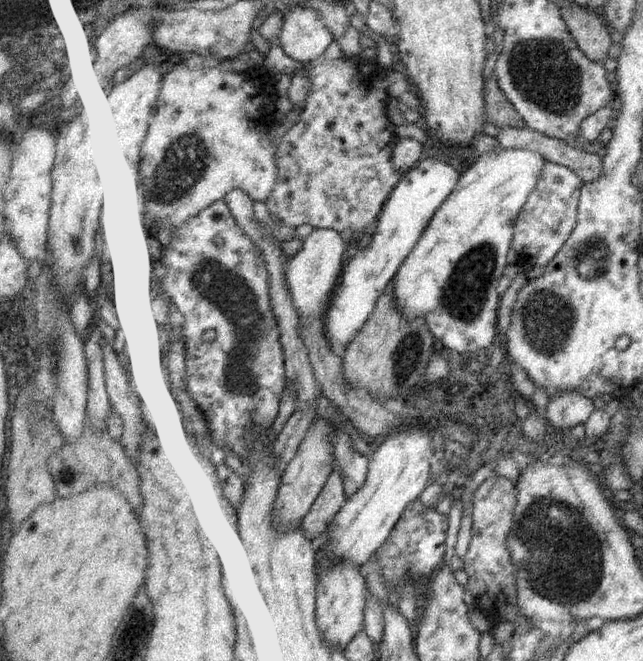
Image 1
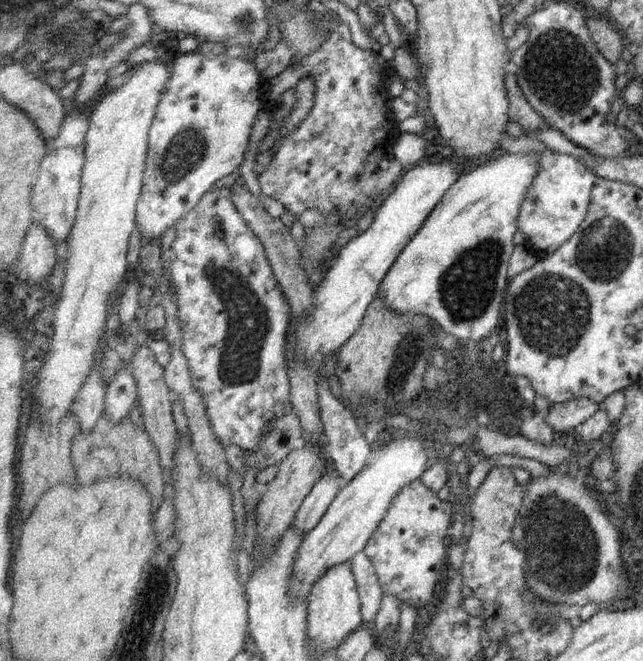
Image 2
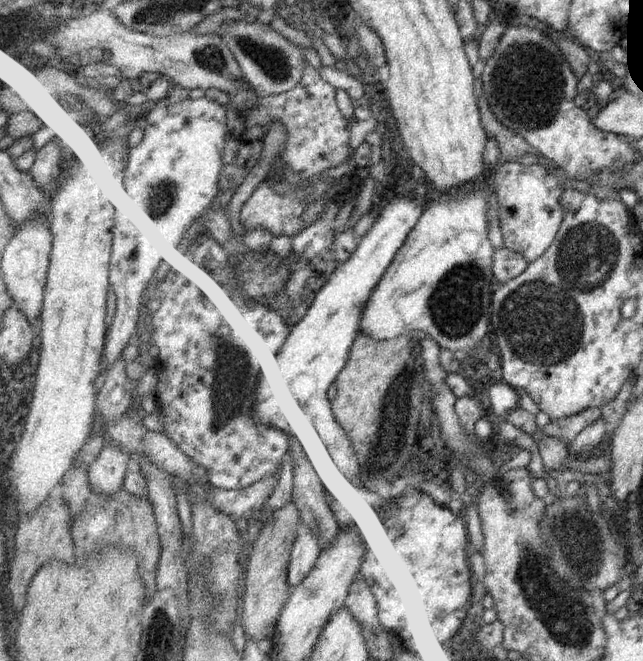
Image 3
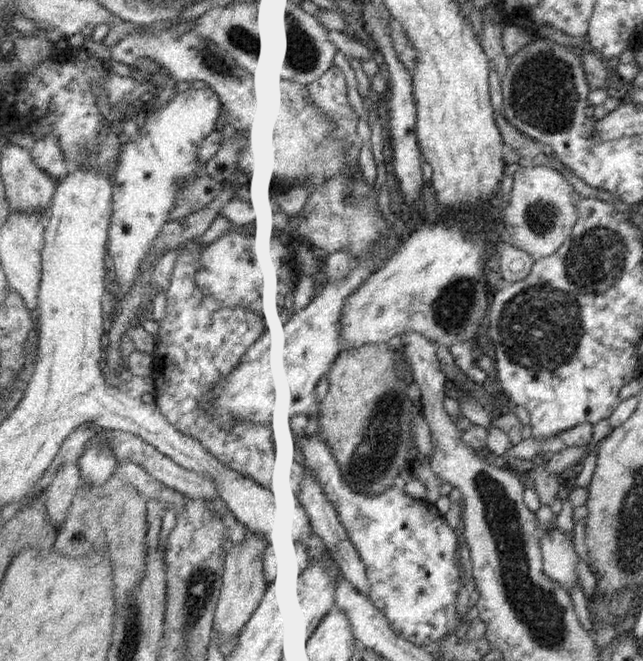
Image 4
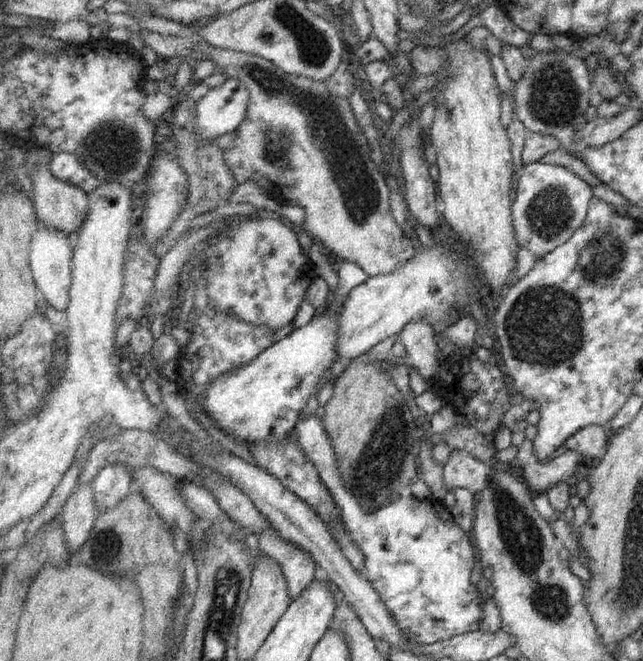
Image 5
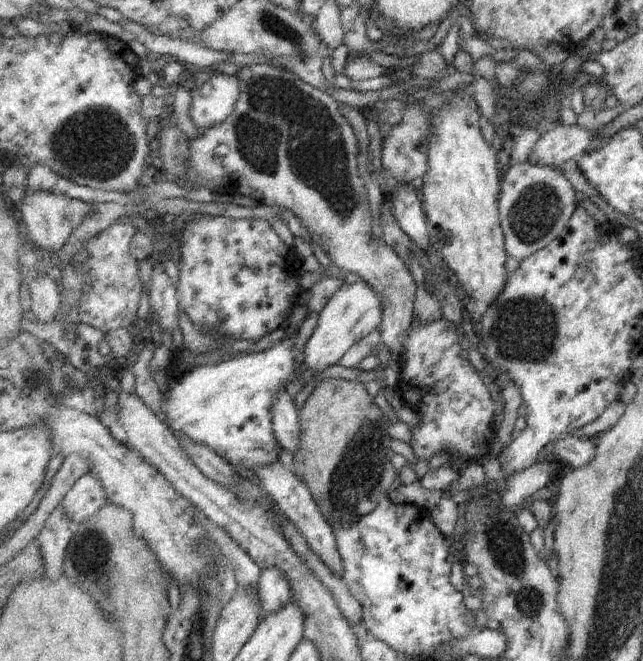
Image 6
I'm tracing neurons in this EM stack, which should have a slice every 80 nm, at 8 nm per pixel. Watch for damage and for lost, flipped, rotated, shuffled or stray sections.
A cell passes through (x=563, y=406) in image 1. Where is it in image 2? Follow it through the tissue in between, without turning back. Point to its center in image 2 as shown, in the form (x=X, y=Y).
(x=570, y=416)

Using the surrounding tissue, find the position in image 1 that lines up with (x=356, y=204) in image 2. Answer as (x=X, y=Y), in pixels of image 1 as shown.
(x=355, y=217)

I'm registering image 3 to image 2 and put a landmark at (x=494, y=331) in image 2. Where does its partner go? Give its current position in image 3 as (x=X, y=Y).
(x=489, y=342)

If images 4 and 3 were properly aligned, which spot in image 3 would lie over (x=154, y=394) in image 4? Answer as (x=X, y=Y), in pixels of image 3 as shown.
(x=157, y=417)

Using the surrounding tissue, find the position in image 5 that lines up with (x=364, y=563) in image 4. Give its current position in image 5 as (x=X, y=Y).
(x=374, y=561)

